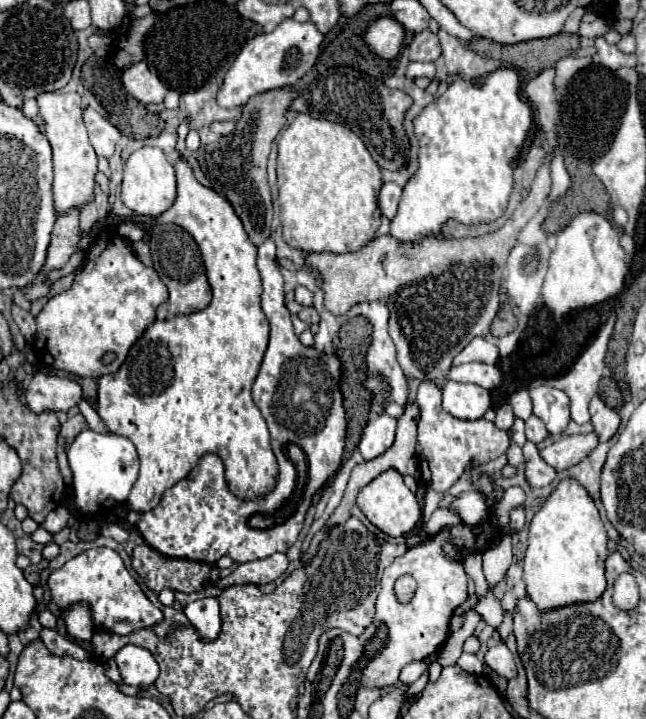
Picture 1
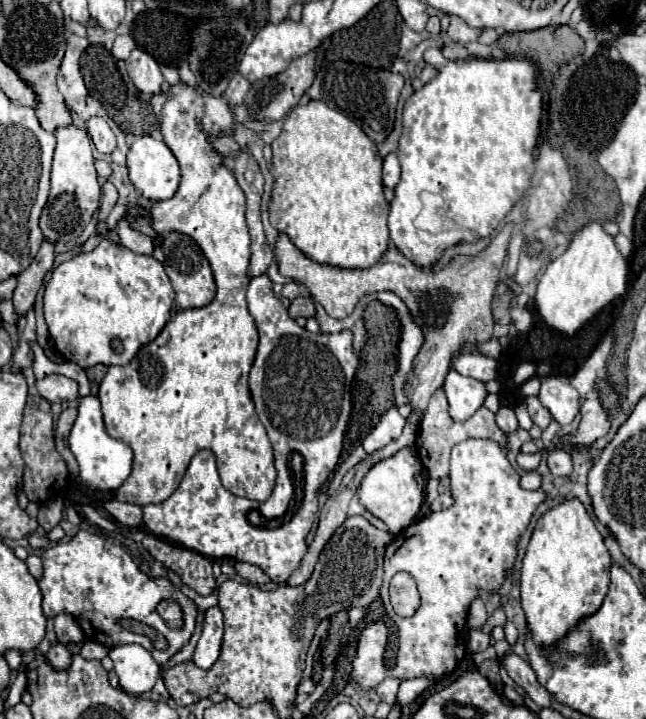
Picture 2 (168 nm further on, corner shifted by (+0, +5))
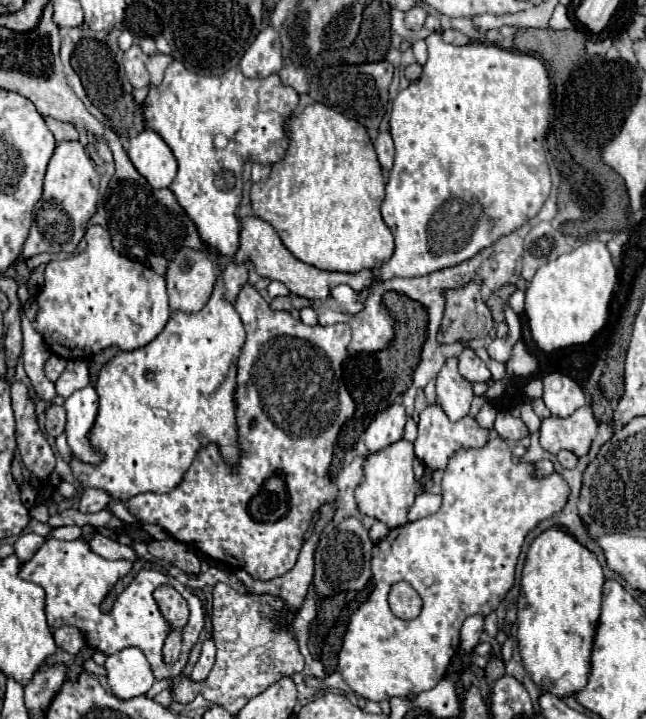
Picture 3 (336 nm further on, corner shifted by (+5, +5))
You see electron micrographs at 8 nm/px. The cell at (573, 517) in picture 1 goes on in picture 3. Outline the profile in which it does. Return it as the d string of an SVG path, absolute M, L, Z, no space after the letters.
M548 529L536 537L528 549L522 571L522 595L518 597L518 647L522 663L530 679L544 691L556 697L572 697L582 691L590 675L590 653L600 617L604 573L596 555L582 547L572 535L562 529Z

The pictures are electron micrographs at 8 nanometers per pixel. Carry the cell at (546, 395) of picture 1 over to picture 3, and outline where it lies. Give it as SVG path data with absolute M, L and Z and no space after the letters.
M550 373L544 377L544 403L550 413L558 417L568 417L586 403L580 385L562 373Z

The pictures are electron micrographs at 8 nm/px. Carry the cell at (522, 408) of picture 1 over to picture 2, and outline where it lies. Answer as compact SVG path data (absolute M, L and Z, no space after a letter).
M536 376L531 377L529 381L525 381L525 383L521 385L521 395L523 395L523 397L531 397L531 395L537 395L537 393L539 393L540 386L540 379L537 379Z

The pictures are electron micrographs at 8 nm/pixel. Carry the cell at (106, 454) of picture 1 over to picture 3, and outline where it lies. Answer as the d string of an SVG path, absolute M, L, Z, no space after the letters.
M92 385L74 391L66 401L64 409L68 415L66 421L66 433L68 433L68 445L70 451L84 463L98 463L102 455L90 445L88 433L94 425L96 411L98 411L98 395Z

